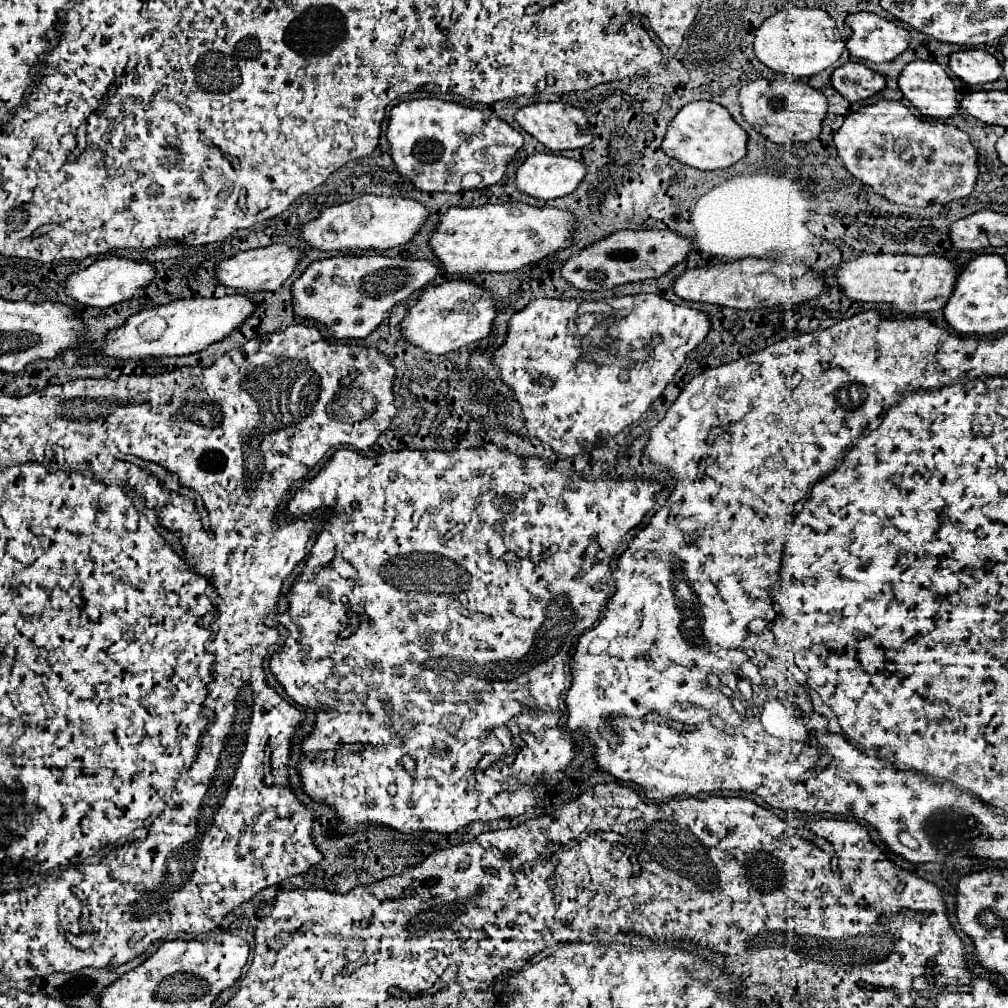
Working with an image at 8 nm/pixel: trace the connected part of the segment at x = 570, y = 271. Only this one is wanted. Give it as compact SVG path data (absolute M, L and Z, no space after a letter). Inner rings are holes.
M618 230L602 240L572 254L562 264L562 278L578 290L596 292L608 290L626 282L658 278L666 274L674 264L680 264L690 252L690 240L668 230Z

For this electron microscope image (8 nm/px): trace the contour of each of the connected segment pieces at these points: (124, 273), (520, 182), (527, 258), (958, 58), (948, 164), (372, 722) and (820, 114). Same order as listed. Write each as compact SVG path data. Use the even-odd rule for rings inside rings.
M104 258L94 262L92 266L78 270L70 276L64 278L64 292L74 298L76 302L80 302L82 306L94 306L94 308L108 308L114 306L122 300L128 300L136 290L144 288L152 278L154 278L156 270L152 264L140 264L140 262L132 262L126 258Z
M534 154L518 166L516 188L532 198L552 200L574 192L586 174L586 166L574 158Z
M522 202L484 204L472 208L448 208L440 214L428 246L448 276L474 276L488 272L512 272L562 250L570 244L574 216L558 208L534 208Z
M960 50L950 54L950 70L970 86L992 84L1002 76L1000 62L986 50Z
M880 100L848 114L834 144L854 178L872 186L876 194L904 206L952 202L972 192L978 176L976 148L966 132L936 120L916 118L902 102Z
M486 444L486 448L454 452L402 450L376 458L364 458L354 450L336 450L332 460L318 472L318 476L296 492L296 496L290 500L290 514L298 516L316 508L330 508L336 516L332 516L332 520L328 520L324 530L318 534L302 576L292 584L288 594L290 610L276 616L276 620L288 628L290 636L286 638L284 648L272 654L270 670L294 702L312 708L318 714L314 732L302 742L304 756L298 764L298 772L302 776L304 792L330 804L330 808L342 818L344 824L338 826L338 832L344 832L346 826L350 828L364 822L384 824L404 834L416 830L450 834L462 830L474 820L494 820L524 814L528 806L536 804L534 788L544 776L548 776L548 786L558 784L556 772L564 770L572 758L572 754L566 754L566 740L558 724L560 694L570 686L572 680L568 660L570 648L582 632L590 630L598 622L598 610L602 610L604 602L608 600L604 572L610 568L610 558L614 556L618 544L624 544L622 538L628 534L628 530L638 526L644 514L654 506L654 494L658 490L658 484L640 480L588 482L578 478L576 472L560 472L540 458L524 458L522 466L520 456L506 454L498 446ZM334 540L340 540L340 554L354 568L350 576L342 576L330 568L336 554ZM386 594L388 602L382 602ZM366 608L368 612L362 616L362 610Z
M754 80L748 82L746 86L740 88L738 92L740 104L742 104L742 116L744 120L760 132L764 138L776 142L776 144L786 144L786 142L810 142L820 134L820 124L826 116L826 96L820 90L814 90L810 84L804 84L800 80L790 80L790 82L772 82L768 86L768 80Z

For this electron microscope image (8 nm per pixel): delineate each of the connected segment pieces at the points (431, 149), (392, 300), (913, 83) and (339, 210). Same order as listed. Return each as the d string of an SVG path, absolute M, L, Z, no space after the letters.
M422 98L422 100L406 100L396 104L390 110L388 122L388 142L390 156L398 168L398 172L408 178L418 190L424 192L460 192L462 176L466 172L478 172L482 176L484 186L496 184L504 172L508 162L522 146L522 136L510 124L500 120L494 112L482 112L478 108L470 108L458 102L444 102L438 98Z
M336 256L312 262L292 284L294 314L304 320L316 320L336 338L366 338L386 318L390 308L406 300L416 290L428 286L438 266L426 260L372 256Z
M928 60L910 62L900 78L898 86L902 94L918 108L922 116L948 118L956 114L956 90L946 70Z
M360 196L352 202L344 202L320 212L318 218L306 222L298 238L322 252L356 252L356 250L380 250L396 248L412 240L416 230L424 224L428 212L422 204L410 198L386 198L386 196Z

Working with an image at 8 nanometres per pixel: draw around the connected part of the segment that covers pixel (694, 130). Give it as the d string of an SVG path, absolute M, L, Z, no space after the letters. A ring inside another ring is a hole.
M690 102L678 110L678 114L668 124L666 136L662 140L662 150L666 156L692 166L696 170L718 170L728 168L746 154L748 134L734 122L728 110L716 102Z

